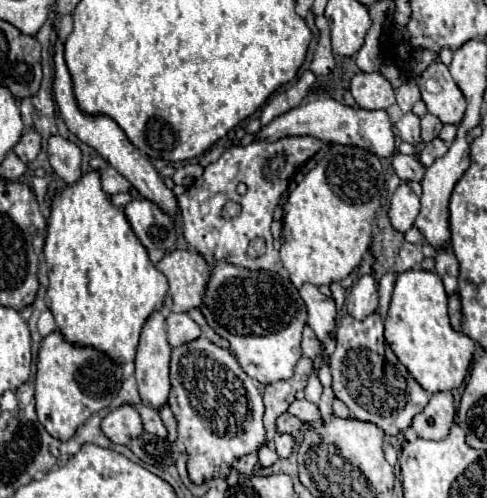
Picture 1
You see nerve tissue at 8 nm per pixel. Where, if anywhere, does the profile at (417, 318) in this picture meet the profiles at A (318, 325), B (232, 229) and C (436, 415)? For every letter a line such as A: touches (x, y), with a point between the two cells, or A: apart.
A: apart
B: apart
C: touches (439, 391)

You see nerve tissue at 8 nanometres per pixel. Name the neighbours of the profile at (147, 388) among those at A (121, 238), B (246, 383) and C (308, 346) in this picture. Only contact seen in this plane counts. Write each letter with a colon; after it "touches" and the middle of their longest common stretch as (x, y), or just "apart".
A: touches (141, 333)
B: touches (169, 376)
C: apart

